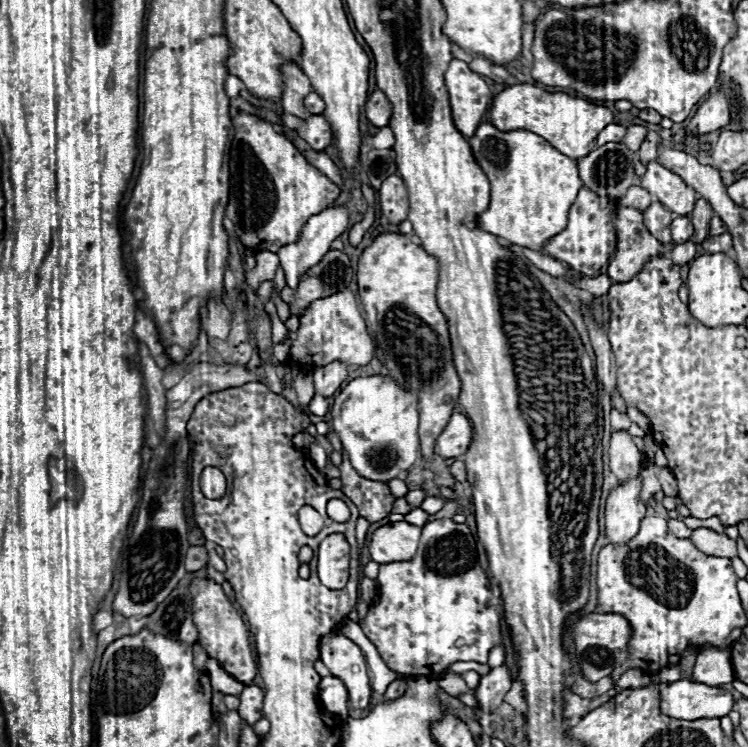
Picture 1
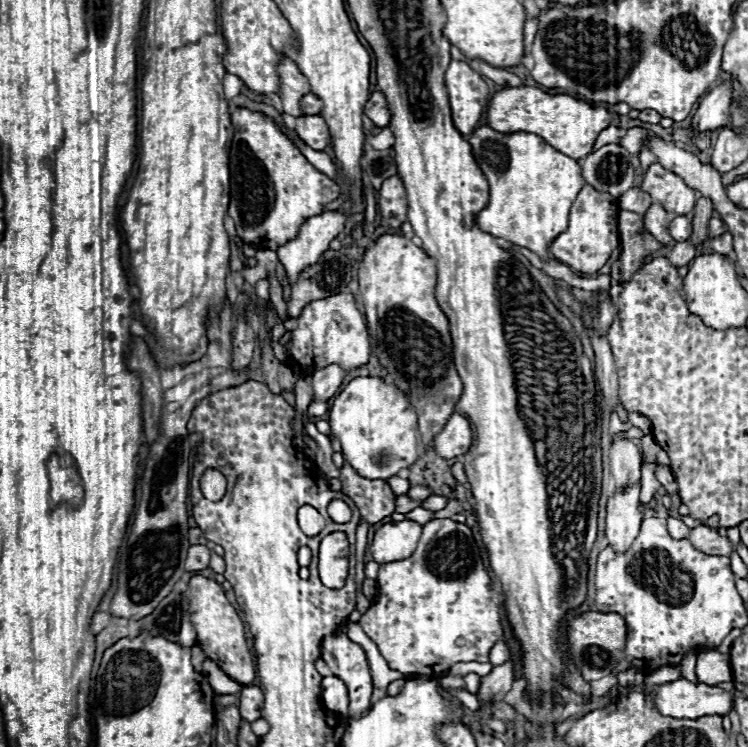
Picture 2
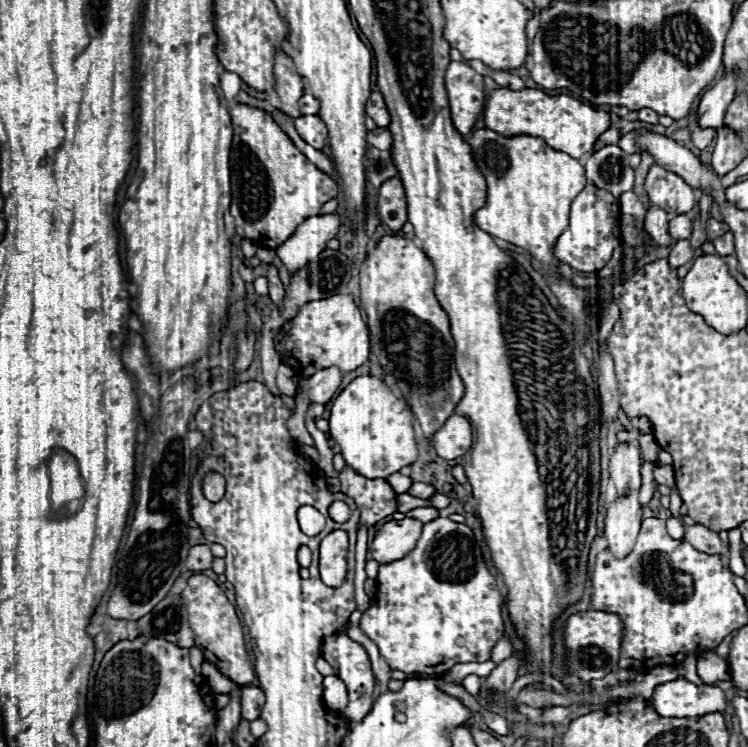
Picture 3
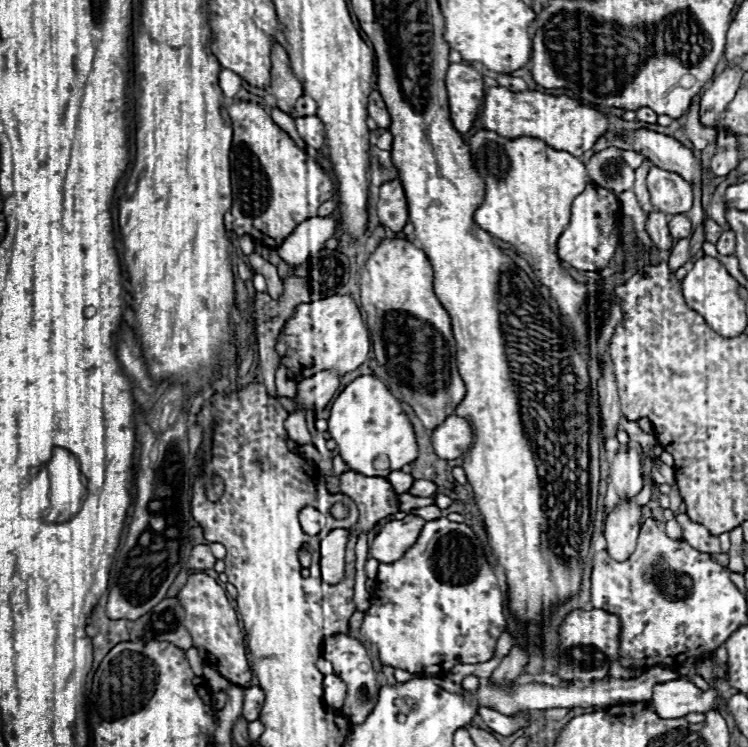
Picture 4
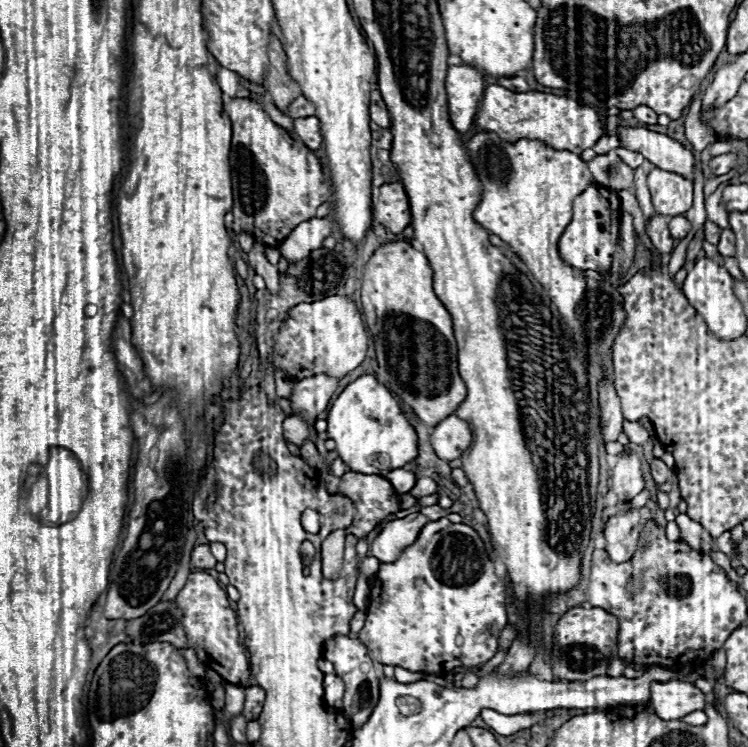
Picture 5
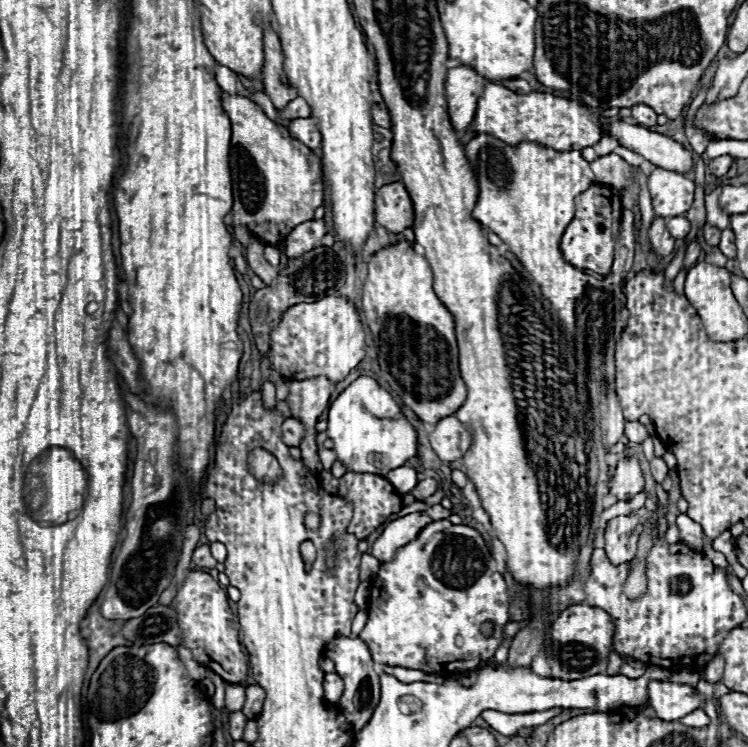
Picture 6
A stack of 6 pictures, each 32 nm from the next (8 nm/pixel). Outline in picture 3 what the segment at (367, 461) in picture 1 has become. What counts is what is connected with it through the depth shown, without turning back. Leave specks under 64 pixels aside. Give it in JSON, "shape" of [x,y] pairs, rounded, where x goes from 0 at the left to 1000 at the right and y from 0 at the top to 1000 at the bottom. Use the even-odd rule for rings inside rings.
{"shape":[[[473,506],[444,538],[439,565],[441,584],[452,592],[463,621],[489,640],[519,640],[519,635],[548,624],[559,613],[553,557],[540,533],[529,533],[508,506]]]}

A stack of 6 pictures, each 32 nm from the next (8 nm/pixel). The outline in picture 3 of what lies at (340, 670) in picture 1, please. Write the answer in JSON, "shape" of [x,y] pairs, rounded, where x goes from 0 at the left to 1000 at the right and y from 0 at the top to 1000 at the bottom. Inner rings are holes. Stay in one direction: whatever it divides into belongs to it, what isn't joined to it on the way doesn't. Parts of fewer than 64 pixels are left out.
{"shape":[[[447,849],[433,854],[430,862],[430,881],[441,886],[447,902],[463,913],[465,918],[465,945],[463,945],[463,959],[471,967],[481,967],[500,945],[500,921],[503,921],[503,910],[500,910],[500,900],[495,892],[495,881],[487,870],[484,862],[473,859],[471,854],[465,854],[463,849]]]}

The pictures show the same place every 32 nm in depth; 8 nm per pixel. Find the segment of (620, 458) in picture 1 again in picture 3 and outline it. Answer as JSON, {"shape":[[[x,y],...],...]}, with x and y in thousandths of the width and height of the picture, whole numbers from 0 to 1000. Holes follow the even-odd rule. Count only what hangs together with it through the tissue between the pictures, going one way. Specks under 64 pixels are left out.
{"shape":[[[826,594],[818,613],[816,613],[816,640],[826,656],[829,664],[845,661],[848,656],[856,656],[856,602],[845,594]]]}

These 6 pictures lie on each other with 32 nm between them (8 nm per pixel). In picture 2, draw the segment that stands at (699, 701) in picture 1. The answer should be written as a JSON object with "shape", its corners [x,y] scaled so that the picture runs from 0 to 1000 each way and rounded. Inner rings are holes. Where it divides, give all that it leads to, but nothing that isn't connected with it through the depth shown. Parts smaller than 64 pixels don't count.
{"shape":[[[906,908],[877,924],[877,945],[885,959],[930,964],[936,959],[973,956],[979,934],[960,918],[928,916]]]}

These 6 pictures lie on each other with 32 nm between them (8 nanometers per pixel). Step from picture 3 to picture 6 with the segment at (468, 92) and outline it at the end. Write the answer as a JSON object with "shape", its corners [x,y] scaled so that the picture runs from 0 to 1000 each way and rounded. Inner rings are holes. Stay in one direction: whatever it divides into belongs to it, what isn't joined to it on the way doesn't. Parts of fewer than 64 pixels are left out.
{"shape":[[[623,88],[602,91],[596,99],[596,134],[604,169],[610,174],[623,174],[636,153],[636,137],[644,126],[650,107],[636,99],[636,94]]]}

